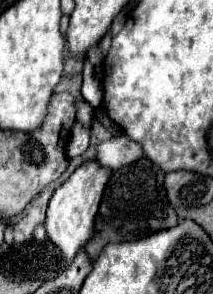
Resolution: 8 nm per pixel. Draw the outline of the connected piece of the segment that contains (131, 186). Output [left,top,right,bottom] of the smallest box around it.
[83,159,177,259]

